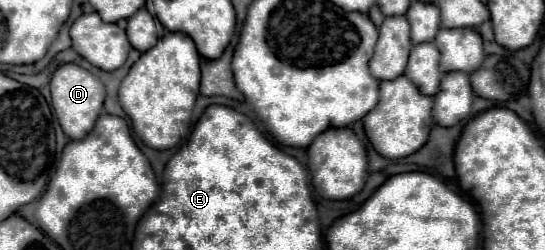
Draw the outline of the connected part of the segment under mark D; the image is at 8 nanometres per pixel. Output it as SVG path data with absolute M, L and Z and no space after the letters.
M65 63L53 73L51 97L53 97L55 115L57 115L59 123L61 123L61 129L65 131L65 135L71 137L71 139L83 139L93 129L93 123L97 121L99 113L103 111L105 87L87 69L75 65L75 63Z

